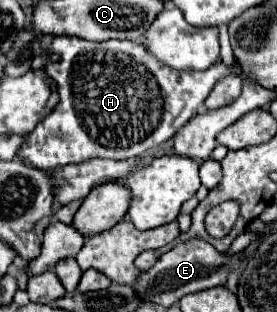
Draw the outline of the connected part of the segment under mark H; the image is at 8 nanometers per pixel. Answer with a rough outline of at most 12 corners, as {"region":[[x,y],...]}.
{"region":[[53,39],[59,103],[17,155],[41,171],[143,155],[195,117],[225,63]]}

